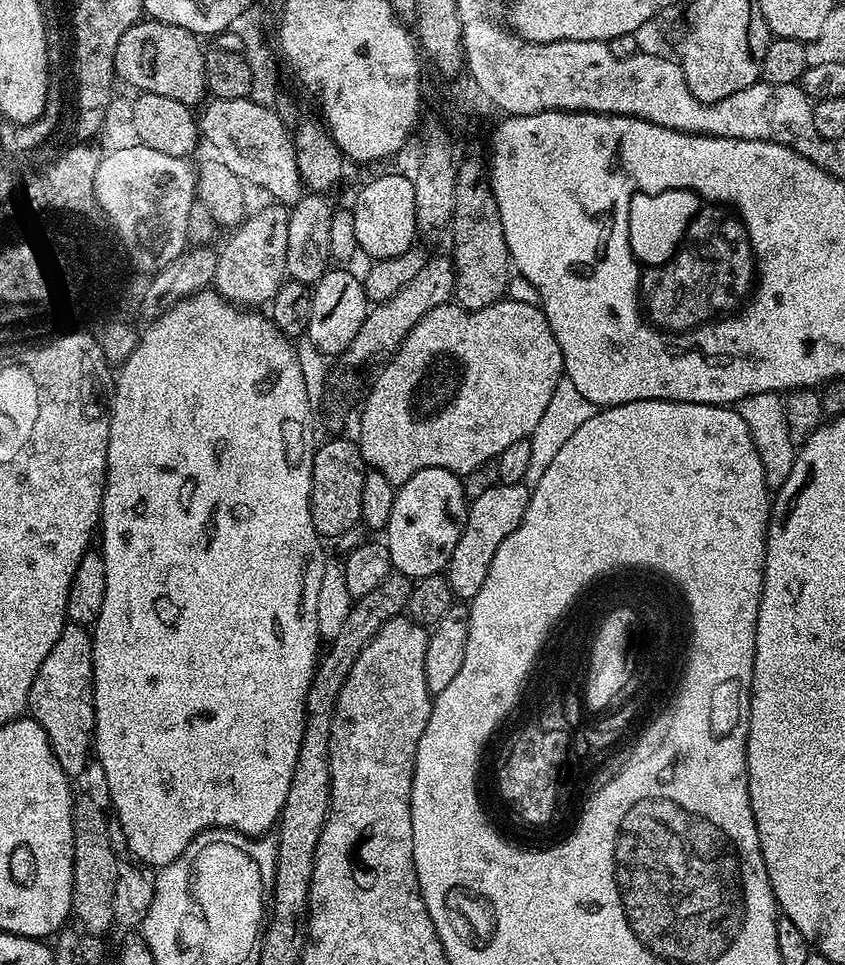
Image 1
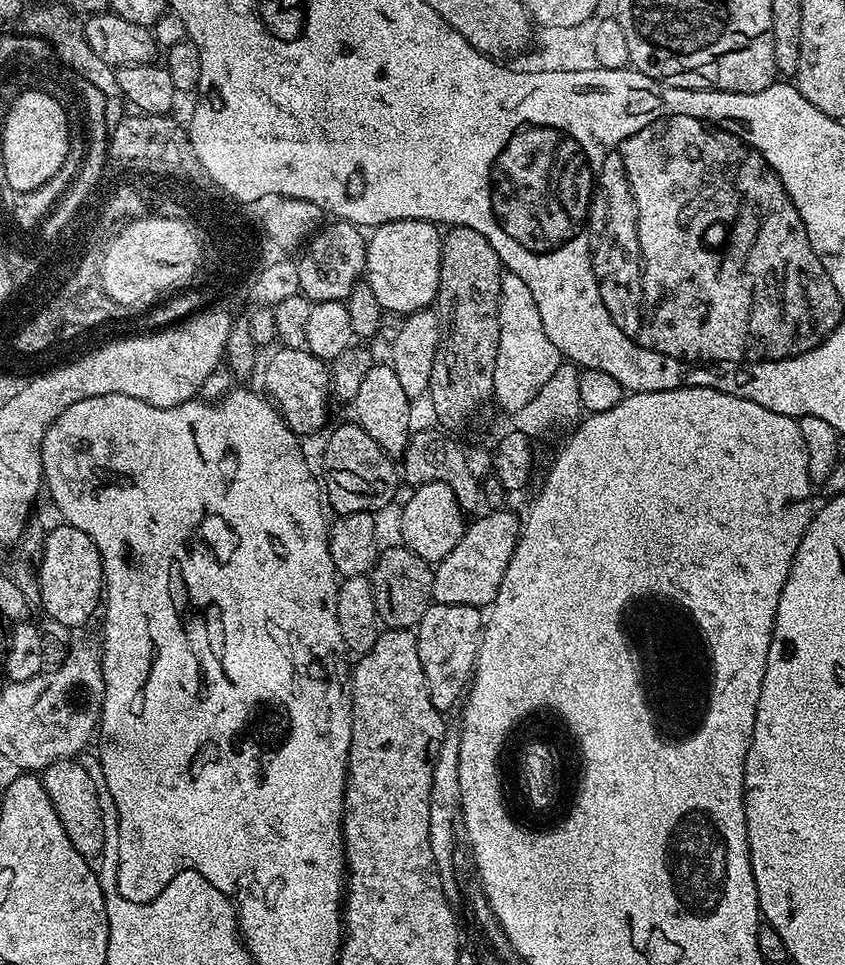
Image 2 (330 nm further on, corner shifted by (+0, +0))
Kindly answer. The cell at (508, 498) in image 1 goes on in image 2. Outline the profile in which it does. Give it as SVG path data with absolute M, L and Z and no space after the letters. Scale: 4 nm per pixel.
M488 510L477 515L473 519L477 520L465 527L458 546L454 546L454 550L438 562L439 566L433 567L432 599L435 603L474 606L481 610L491 605L498 594L498 586L502 586L502 578L506 574L506 566L510 566L516 543L520 540L521 517L508 511Z

